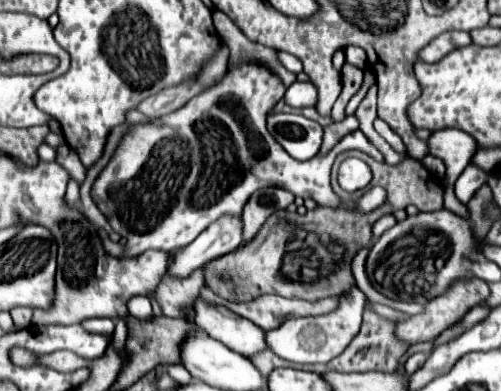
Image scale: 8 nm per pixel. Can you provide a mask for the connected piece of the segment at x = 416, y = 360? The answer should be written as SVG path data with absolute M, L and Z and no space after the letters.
M416 352L416 354L412 354L412 356L408 356L408 360L406 360L406 364L404 364L404 368L406 368L406 372L408 374L414 374L418 368L422 368L422 364L426 362L426 354L422 354L422 352Z

